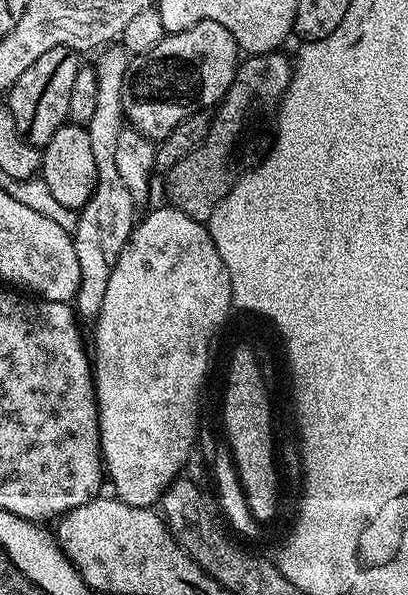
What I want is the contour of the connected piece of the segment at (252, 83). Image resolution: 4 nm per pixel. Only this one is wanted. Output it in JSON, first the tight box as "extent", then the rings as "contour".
{"extent":[167,51,294,223],"contour":[[[280,51],[257,53],[245,56],[239,62],[236,78],[232,80],[232,86],[229,87],[228,94],[224,96],[224,100],[220,102],[215,110],[215,113],[217,112],[216,117],[214,113],[211,118],[206,139],[202,139],[202,143],[198,147],[194,147],[194,151],[190,151],[190,155],[186,155],[186,159],[174,163],[174,167],[167,170],[168,197],[172,200],[169,201],[171,208],[190,215],[190,219],[207,223],[214,207],[218,207],[218,203],[240,180],[242,176],[240,164],[244,161],[244,153],[246,156],[252,157],[255,153],[266,155],[272,150],[274,140],[273,122],[275,122],[276,115],[280,111],[280,100],[283,99],[284,93],[288,90],[294,68],[293,62],[289,58],[287,61],[282,54],[283,52]]]}

